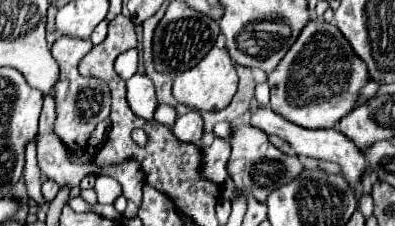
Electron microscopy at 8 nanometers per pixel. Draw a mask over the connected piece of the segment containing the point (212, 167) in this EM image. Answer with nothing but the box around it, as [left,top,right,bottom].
[203,137,237,199]

